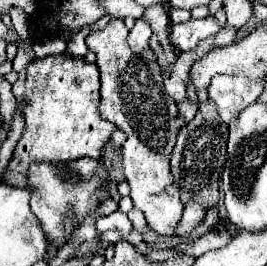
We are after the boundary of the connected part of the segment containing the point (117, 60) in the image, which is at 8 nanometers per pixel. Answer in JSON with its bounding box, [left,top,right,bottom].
[87,20,185,236]

